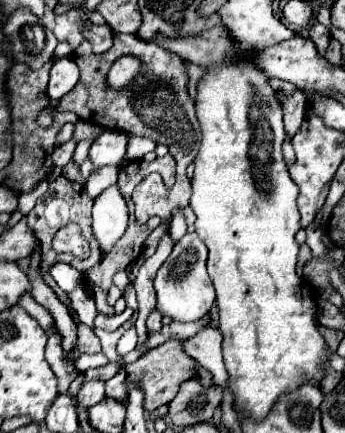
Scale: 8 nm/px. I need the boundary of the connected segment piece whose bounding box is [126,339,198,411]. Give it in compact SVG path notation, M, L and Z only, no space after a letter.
M172 339L172 341L166 341L154 349L150 349L132 365L126 365L126 373L128 373L128 383L136 381L144 389L146 411L154 411L154 409L170 403L176 397L176 393L184 381L196 377L196 367L198 367L198 363L194 363L194 359L190 355L186 355L186 351L184 351L184 341Z

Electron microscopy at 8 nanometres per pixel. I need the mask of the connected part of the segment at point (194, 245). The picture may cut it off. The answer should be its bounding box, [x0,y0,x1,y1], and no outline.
[154,233,216,323]

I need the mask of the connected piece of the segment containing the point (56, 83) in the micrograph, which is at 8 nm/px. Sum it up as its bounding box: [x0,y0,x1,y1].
[46,57,78,99]

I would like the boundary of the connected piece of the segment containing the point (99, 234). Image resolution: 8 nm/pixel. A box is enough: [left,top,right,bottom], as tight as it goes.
[92,187,128,253]

